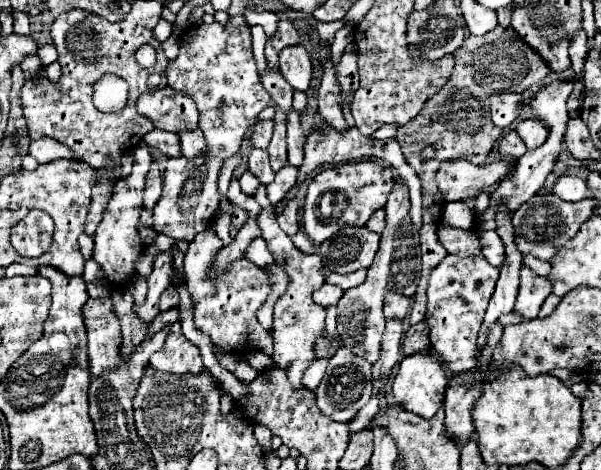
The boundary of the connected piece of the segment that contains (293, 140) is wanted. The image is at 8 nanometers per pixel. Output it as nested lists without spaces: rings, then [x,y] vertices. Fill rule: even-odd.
[[[289,111],[287,115],[287,158],[290,165],[299,168],[303,163],[303,145],[305,145],[305,137],[299,125],[299,113],[297,111]]]

